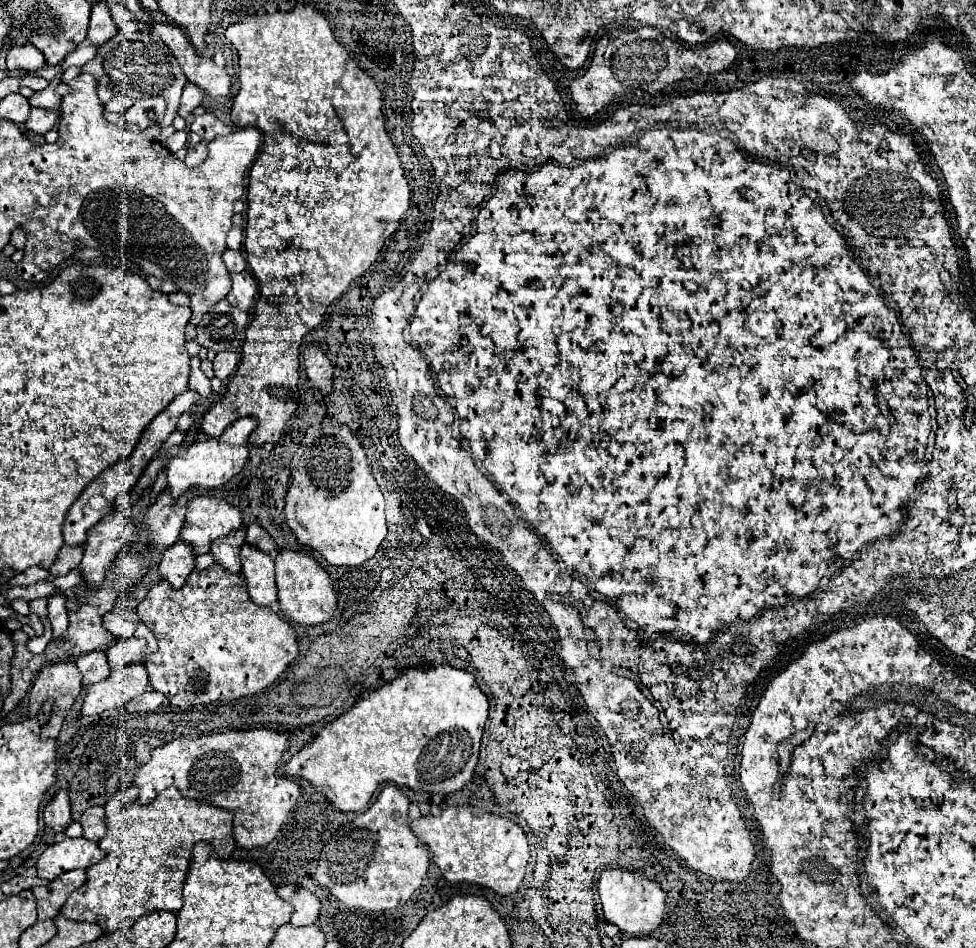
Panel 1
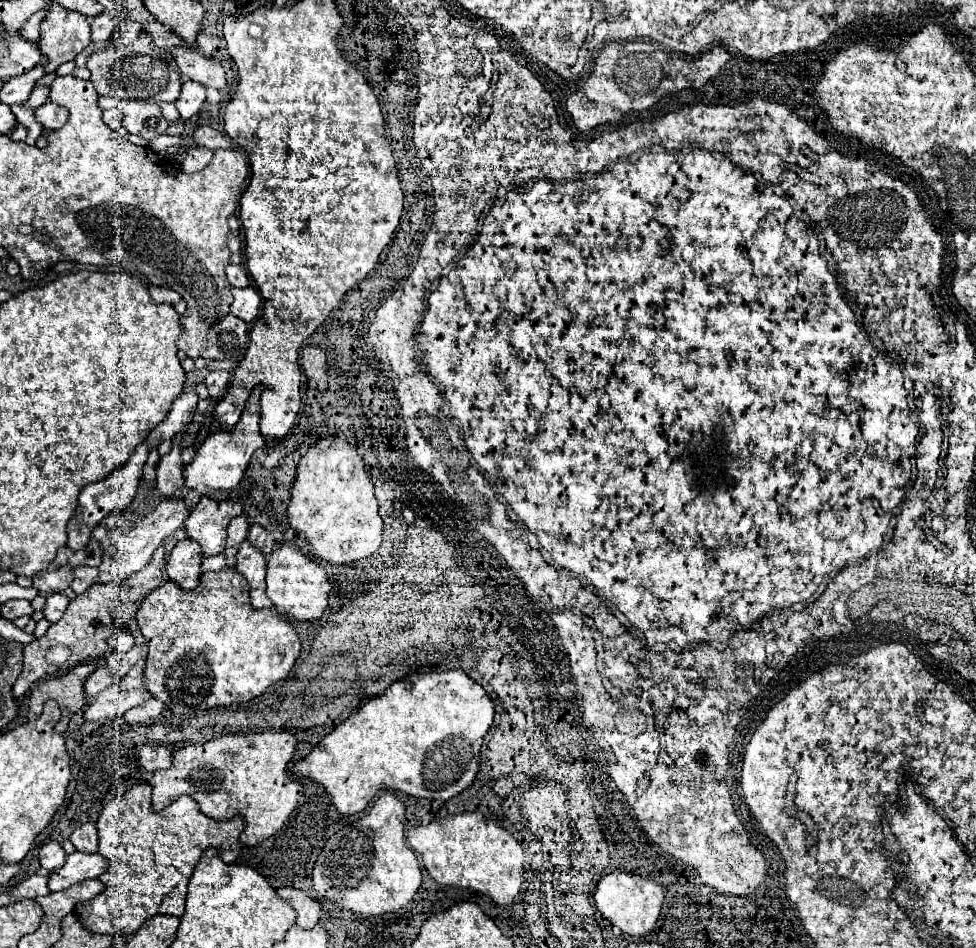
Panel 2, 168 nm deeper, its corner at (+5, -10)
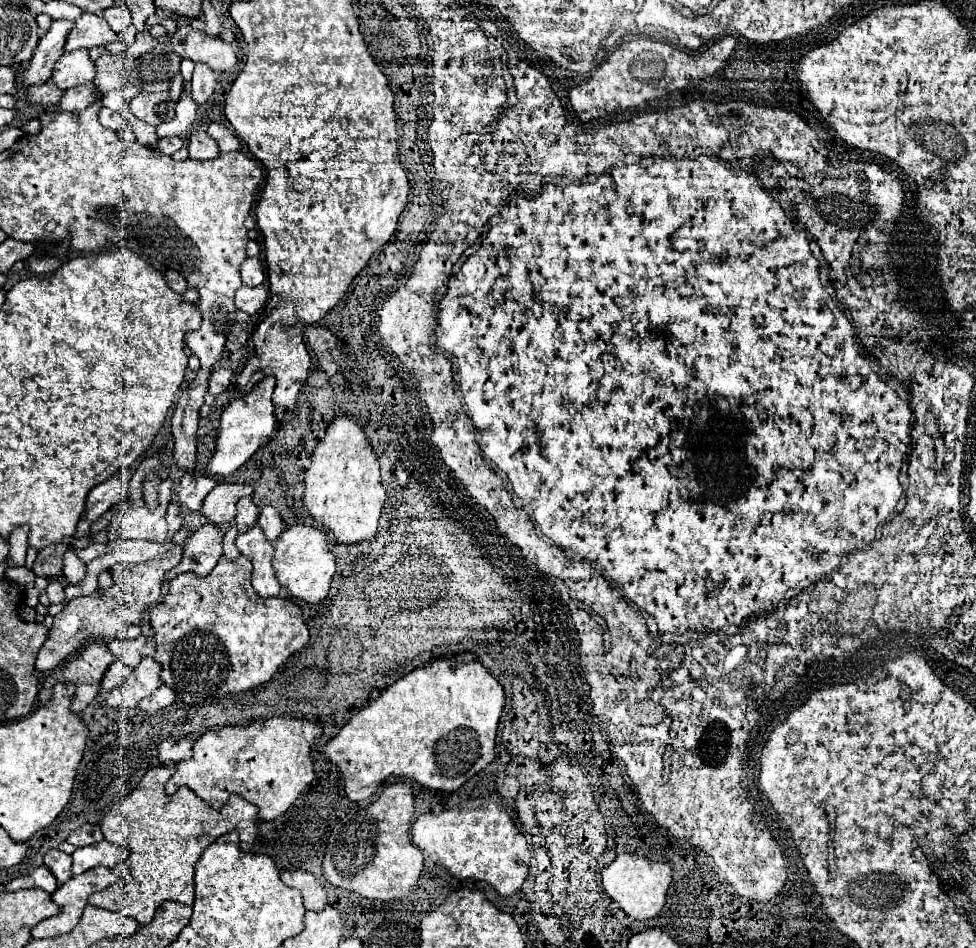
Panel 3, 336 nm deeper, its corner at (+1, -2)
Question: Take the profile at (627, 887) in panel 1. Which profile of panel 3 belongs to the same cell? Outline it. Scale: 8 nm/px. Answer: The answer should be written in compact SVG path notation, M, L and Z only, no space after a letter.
M620 854L612 864L602 870L602 886L610 900L618 902L618 906L634 920L646 922L656 918L666 904L666 892L672 882L672 868L664 862L650 862L646 858L638 858L634 854Z

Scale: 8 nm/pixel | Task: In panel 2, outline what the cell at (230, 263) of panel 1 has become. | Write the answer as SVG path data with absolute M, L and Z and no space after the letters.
M230 264L226 268L226 276L232 286L238 286L238 288L250 286L250 276L248 276L248 270L244 264Z

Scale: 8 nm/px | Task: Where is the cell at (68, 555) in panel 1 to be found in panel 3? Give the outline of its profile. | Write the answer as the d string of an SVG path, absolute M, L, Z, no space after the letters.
M66 538L60 544L46 546L44 550L36 552L32 571L36 576L42 576L46 580L56 580L56 578L60 578L62 568L64 568L64 554L68 550L82 550L90 542L92 542L90 538L82 538L82 540Z

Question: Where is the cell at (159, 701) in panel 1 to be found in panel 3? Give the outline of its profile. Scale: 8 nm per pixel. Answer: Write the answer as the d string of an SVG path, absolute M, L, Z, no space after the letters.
M160 686L152 696L148 696L148 698L144 698L136 708L140 710L140 712L148 712L148 714L156 714L156 712L160 712L160 710L164 710L164 708L168 708L174 700L176 694L172 692L172 688L168 688L168 686Z

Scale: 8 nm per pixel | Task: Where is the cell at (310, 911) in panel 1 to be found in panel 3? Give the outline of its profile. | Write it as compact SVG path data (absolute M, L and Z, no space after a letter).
M294 870L294 872L284 872L282 874L282 882L290 888L296 888L302 892L304 898L304 908L312 910L312 912L320 912L326 906L326 892L320 886L320 882L302 870Z

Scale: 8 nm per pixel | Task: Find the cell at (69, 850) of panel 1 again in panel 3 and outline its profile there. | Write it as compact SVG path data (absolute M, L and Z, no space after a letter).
M106 840L92 844L92 846L84 846L84 848L76 848L76 852L72 854L74 864L72 864L72 876L78 876L90 868L96 866L108 866L114 868L118 862L122 862L128 856L128 852L120 846L114 846Z

